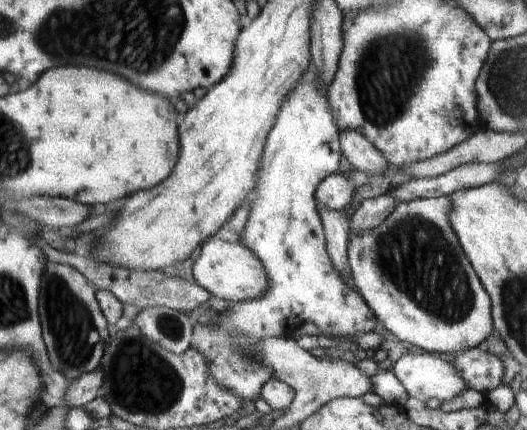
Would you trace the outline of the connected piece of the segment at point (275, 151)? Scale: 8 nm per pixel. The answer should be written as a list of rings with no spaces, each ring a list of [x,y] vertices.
[[[310,64],[310,71],[285,96],[279,108],[277,120],[265,140],[255,188],[251,198],[247,198],[249,222],[243,230],[243,242],[261,260],[263,268],[267,268],[265,272],[271,288],[261,298],[230,302],[229,310],[221,312],[217,326],[195,322],[192,332],[194,349],[207,360],[211,377],[219,386],[233,392],[241,403],[256,401],[264,382],[272,376],[267,366],[241,354],[237,344],[239,336],[251,336],[255,340],[267,336],[284,338],[303,323],[312,322],[329,336],[353,337],[374,332],[378,325],[363,297],[345,284],[343,274],[333,270],[323,224],[315,206],[317,185],[327,176],[339,172],[341,155],[327,90],[319,86]]]

